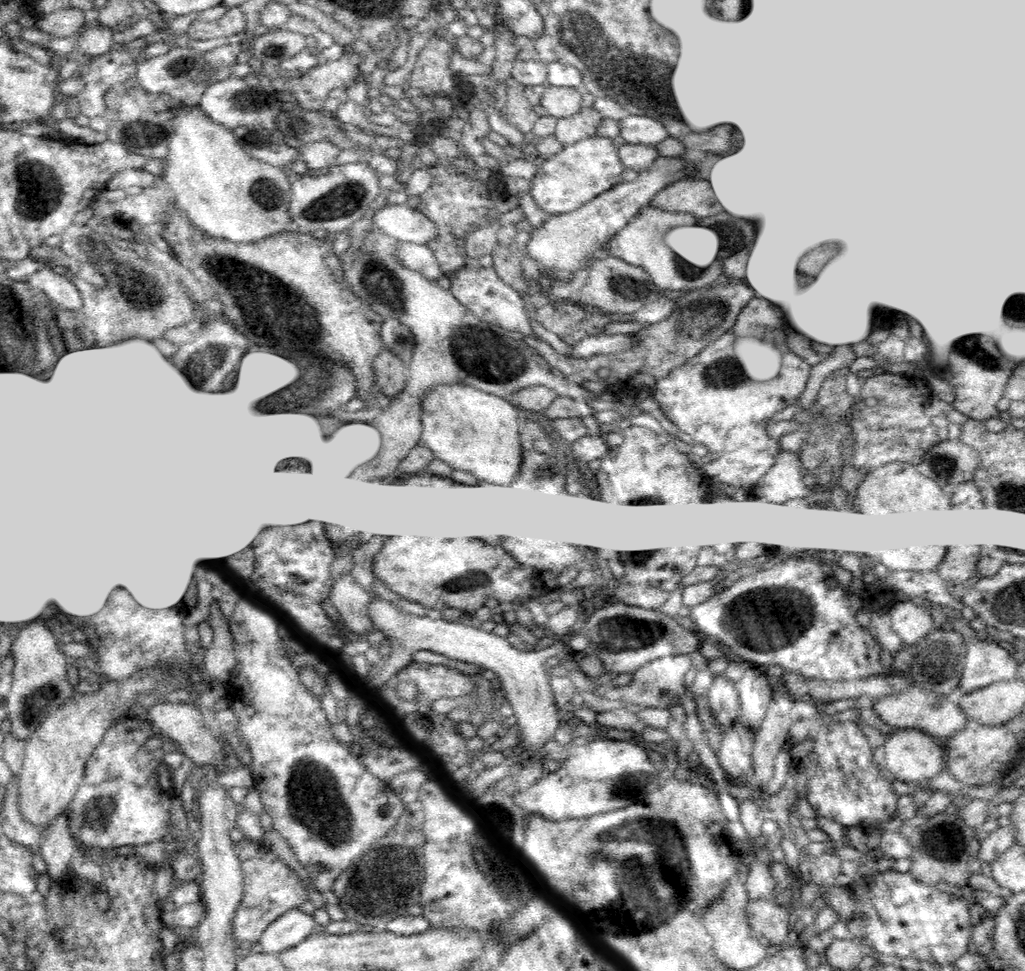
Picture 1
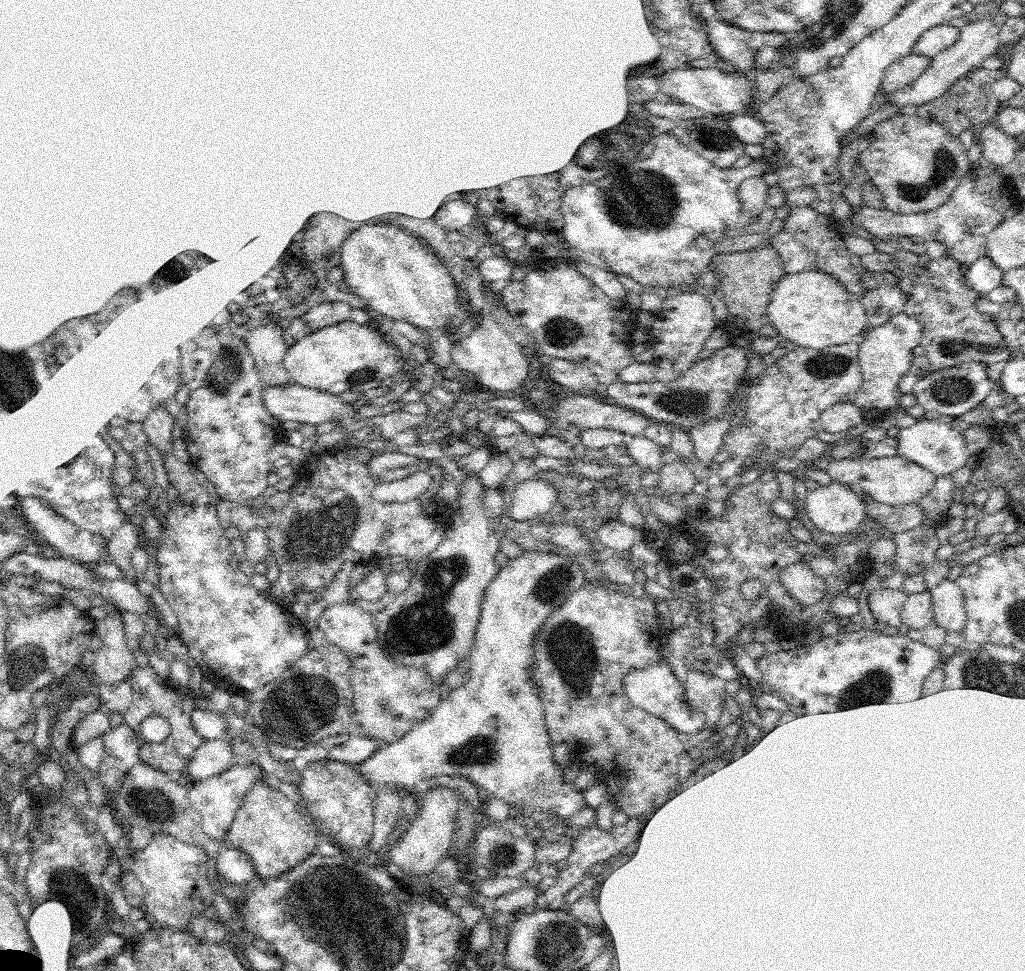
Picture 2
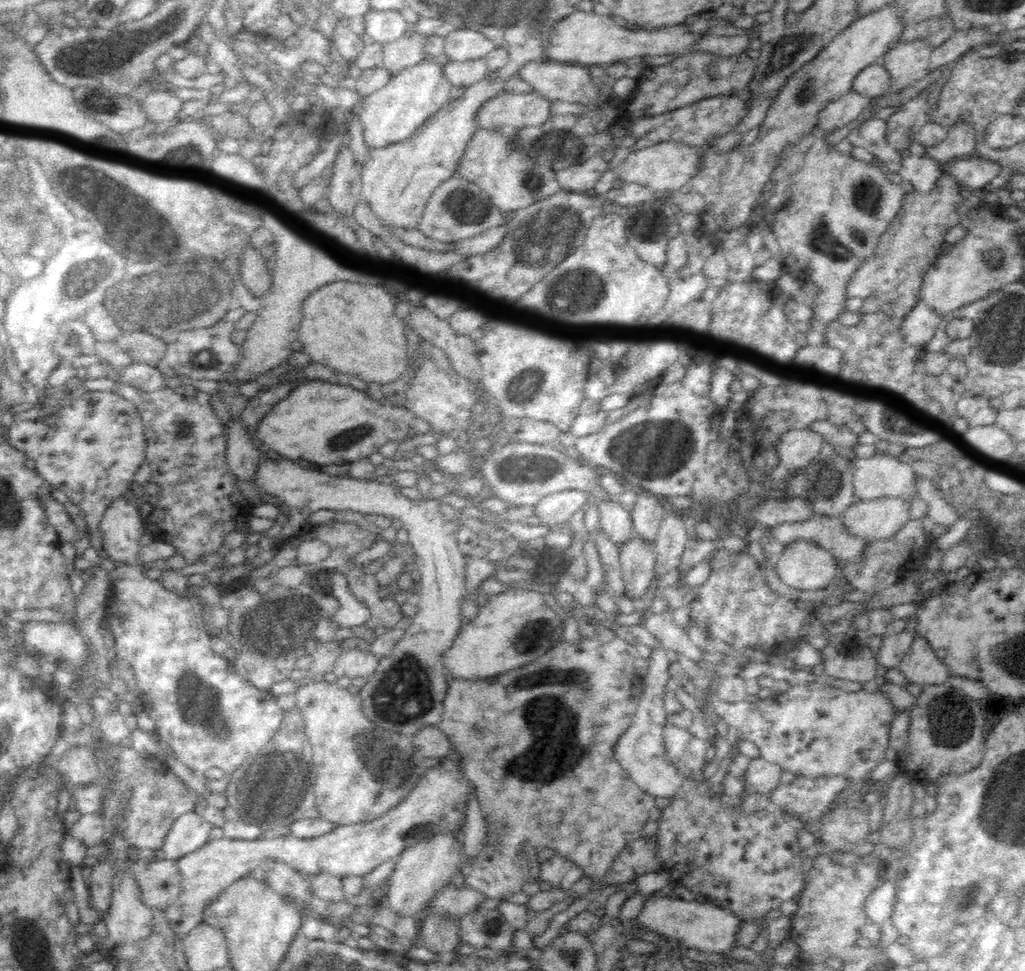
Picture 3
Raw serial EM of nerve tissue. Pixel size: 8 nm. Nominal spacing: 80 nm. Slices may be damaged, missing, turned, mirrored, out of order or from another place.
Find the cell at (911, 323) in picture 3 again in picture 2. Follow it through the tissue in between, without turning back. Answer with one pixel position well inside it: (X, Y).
(985, 276)

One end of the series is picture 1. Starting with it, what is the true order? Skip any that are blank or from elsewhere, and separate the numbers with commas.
1, 3, 2

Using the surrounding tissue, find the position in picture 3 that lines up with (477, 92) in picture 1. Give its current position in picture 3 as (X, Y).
(303, 29)

